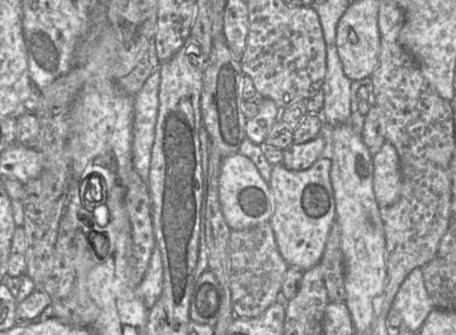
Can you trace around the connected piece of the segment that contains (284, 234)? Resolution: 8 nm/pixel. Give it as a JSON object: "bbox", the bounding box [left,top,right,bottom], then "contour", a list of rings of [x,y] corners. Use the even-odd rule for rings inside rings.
{"bbox":[269,159,335,271],"contour":[[[317,159],[311,167],[301,171],[288,170],[282,163],[272,166],[269,187],[274,209],[269,223],[273,229],[278,251],[290,267],[306,271],[320,262],[327,236],[335,222],[335,200],[330,180],[331,160]]]}

